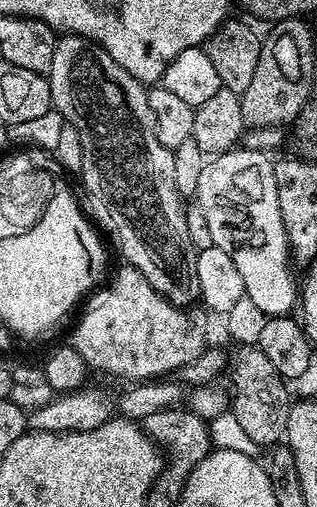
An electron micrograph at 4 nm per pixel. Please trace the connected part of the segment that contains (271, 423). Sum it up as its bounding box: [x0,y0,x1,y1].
[230,346,293,446]

